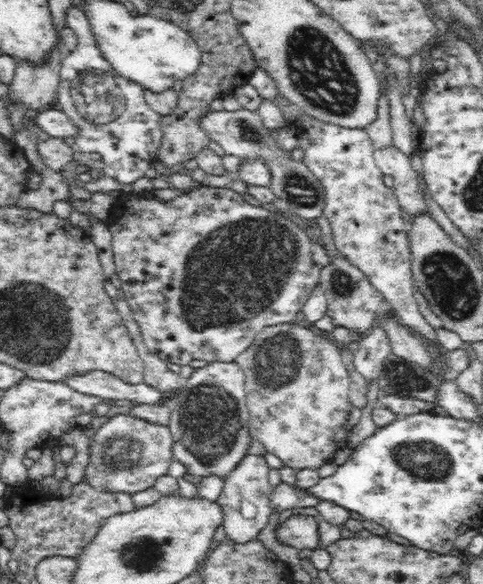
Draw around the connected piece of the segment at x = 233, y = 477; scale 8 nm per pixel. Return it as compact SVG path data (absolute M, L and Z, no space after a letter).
M246 454L239 464L225 477L222 490L218 497L224 511L222 527L227 537L236 543L246 543L256 538L259 531L268 525L272 515L271 491L273 486L268 482L268 470L264 456Z

